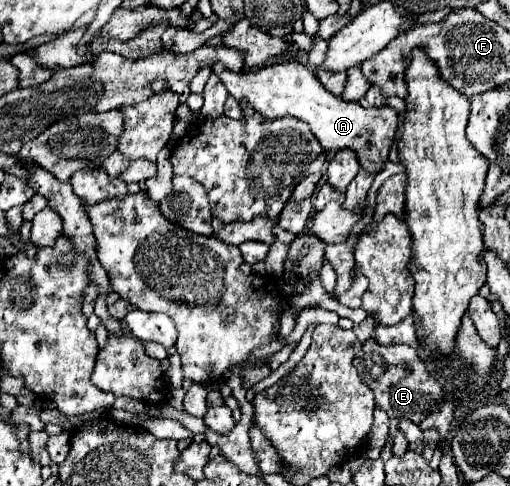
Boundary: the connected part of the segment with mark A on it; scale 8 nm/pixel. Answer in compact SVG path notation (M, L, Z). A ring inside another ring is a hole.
M216 62L212 66L212 72L224 82L224 86L228 88L228 92L236 98L236 100L248 100L250 106L254 106L254 110L258 110L260 114L268 116L268 118L278 118L278 116L296 116L298 120L304 120L310 124L310 130L314 132L314 136L320 140L324 150L342 150L342 148L350 148L358 154L358 162L364 170L368 170L370 174L376 174L378 170L382 170L385 162L389 161L389 152L393 145L393 139L397 130L398 112L390 108L390 106L380 106L380 108L362 108L358 102L344 102L342 98L334 96L332 92L324 90L324 86L320 84L320 80L312 74L310 68L298 64L298 62L280 62L280 64L272 64L272 66L264 66L256 72L230 72L226 66L222 66L220 62Z

